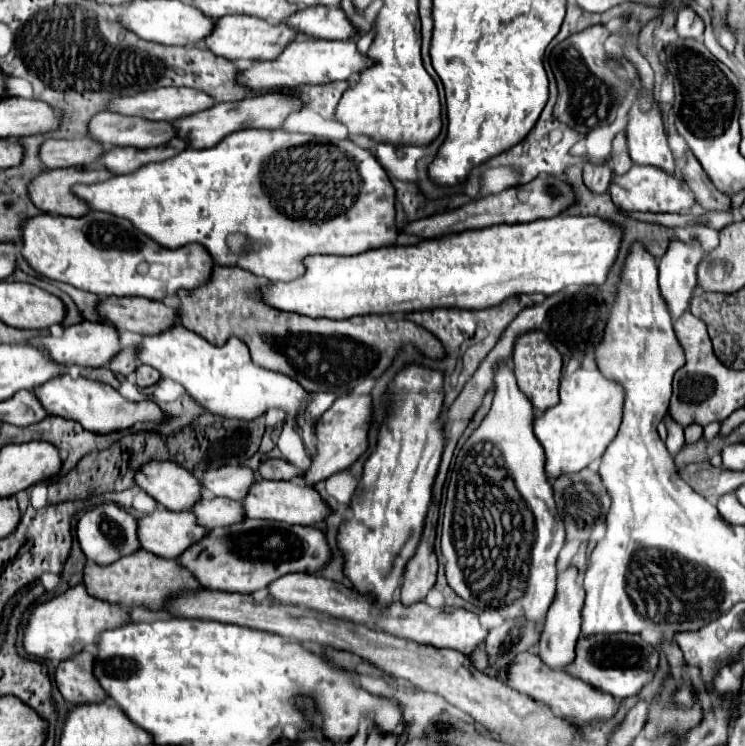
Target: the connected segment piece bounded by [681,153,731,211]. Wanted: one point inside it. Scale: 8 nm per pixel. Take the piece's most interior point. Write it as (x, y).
(708, 196)

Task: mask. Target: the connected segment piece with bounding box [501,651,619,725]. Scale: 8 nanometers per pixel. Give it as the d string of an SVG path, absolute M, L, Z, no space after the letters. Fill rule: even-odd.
M529 651L517 655L517 659L511 663L509 671L505 671L501 675L501 679L507 685L511 685L513 689L517 689L519 693L525 693L525 695L533 697L535 701L549 705L549 709L553 713L561 715L563 719L573 719L579 725L589 723L589 721L607 721L619 711L619 703L613 699L613 695L593 689L591 685L567 675L565 671L549 669L545 663L541 663L541 659L537 655L531 655Z

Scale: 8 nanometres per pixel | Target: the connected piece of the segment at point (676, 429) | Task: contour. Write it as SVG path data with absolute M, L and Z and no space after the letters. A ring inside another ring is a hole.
M669 419L669 423L667 423L667 429L669 429L669 435L667 435L667 441L665 441L665 445L667 445L667 451L675 457L683 447L685 447L685 439L683 439L683 427L679 427L675 421L671 421Z

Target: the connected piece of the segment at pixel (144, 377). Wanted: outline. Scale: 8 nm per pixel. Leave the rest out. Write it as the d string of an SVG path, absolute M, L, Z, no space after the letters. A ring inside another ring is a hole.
M139 365L137 371L135 371L135 383L137 383L137 387L141 387L141 389L155 385L159 379L161 379L159 371L155 371L155 369L149 367L149 365Z

